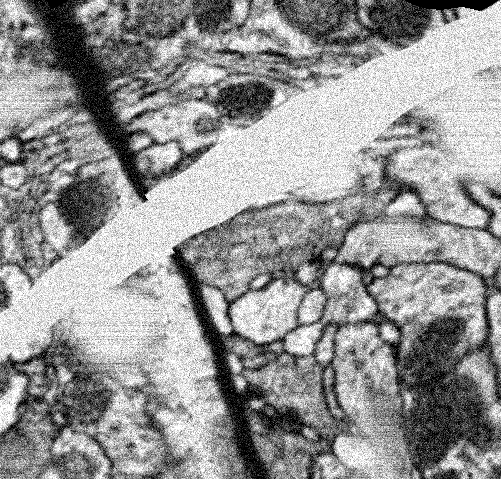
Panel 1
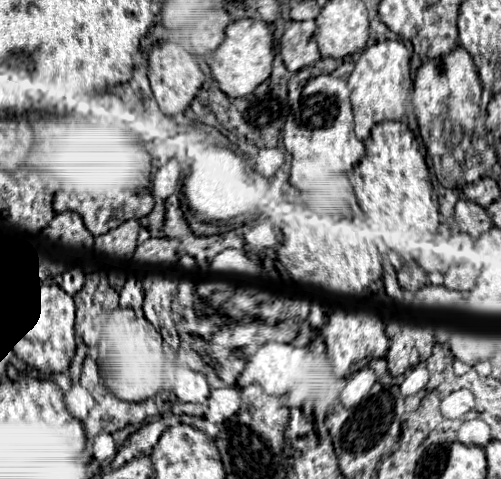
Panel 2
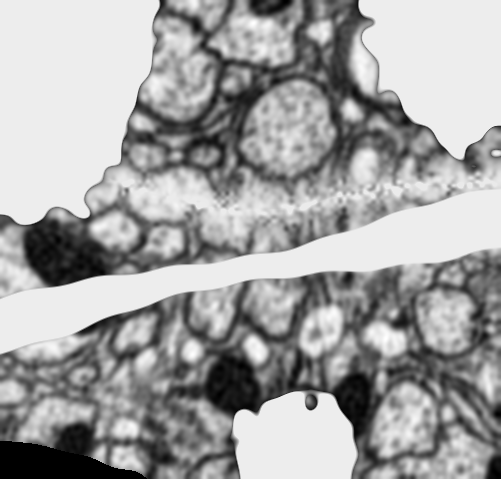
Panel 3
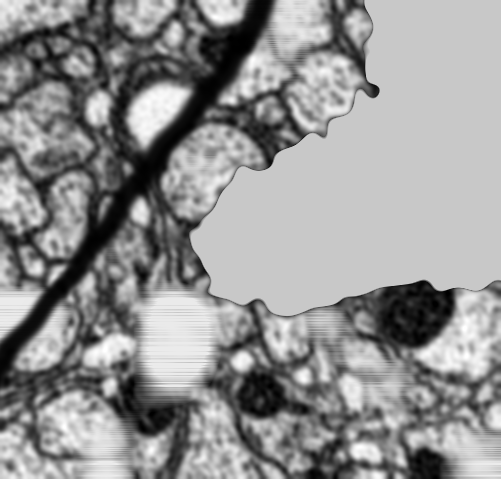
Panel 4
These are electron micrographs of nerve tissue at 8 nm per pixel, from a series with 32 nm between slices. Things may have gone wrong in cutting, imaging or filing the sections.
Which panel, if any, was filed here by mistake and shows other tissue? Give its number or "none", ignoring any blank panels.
1

